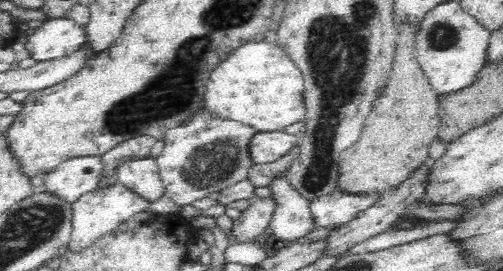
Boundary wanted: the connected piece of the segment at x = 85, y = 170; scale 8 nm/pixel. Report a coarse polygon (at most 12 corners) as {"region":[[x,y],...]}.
{"region":[[102,156],[70,157],[44,188],[74,203],[100,187]]}

